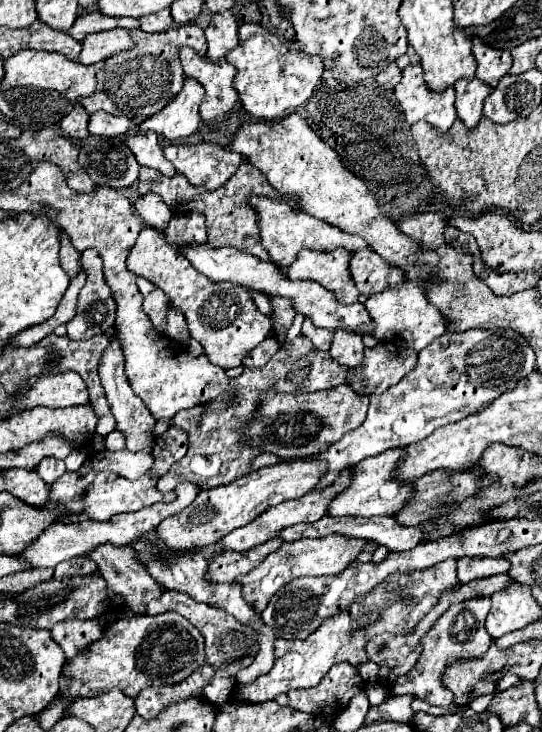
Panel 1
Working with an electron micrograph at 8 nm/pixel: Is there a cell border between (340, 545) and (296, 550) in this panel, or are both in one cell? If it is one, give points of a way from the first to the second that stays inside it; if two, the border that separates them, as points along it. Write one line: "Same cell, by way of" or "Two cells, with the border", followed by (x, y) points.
Same cell, by way of (318, 546)

